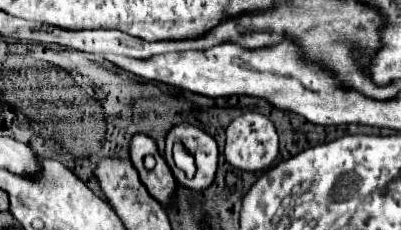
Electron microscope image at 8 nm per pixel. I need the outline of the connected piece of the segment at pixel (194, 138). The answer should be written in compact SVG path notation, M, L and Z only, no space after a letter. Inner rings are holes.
M182 123L168 133L165 142L164 159L170 167L176 181L192 191L204 191L212 185L218 165L218 145L216 141L204 133L202 129ZM182 143L182 147L194 157L196 175L188 179L183 171L179 171L173 160L173 146Z

